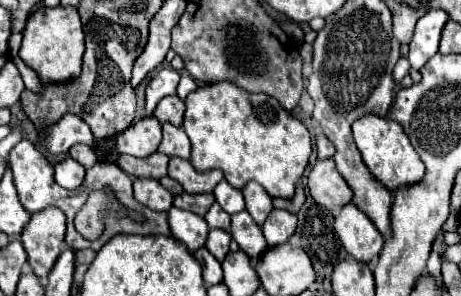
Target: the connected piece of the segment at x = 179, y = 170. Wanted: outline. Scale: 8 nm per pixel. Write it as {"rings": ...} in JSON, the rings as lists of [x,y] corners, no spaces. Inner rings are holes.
{"rings":[[[171,158],[169,160],[169,176],[177,180],[185,192],[199,194],[199,192],[213,192],[213,188],[223,180],[221,170],[209,170],[199,174],[189,160],[183,158]]]}

